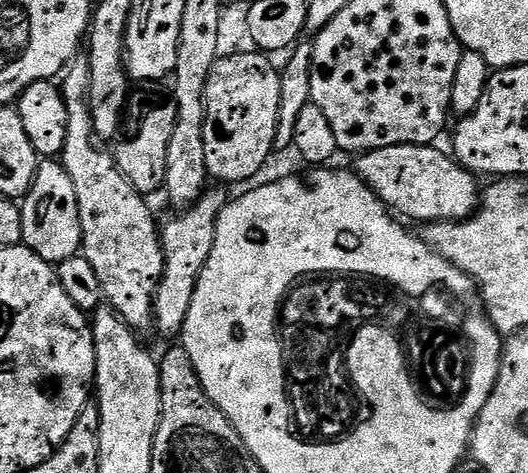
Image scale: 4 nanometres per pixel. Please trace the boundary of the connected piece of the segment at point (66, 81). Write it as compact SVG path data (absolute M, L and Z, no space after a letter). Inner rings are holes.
M80 54L71 61L69 67L62 73L61 76L61 91L64 100L67 101L67 113L69 114L69 126L65 130L65 146L61 153L61 163L65 171L69 174L69 178L73 178L73 190L77 190L77 210L81 218L81 238L83 239L83 247L81 255L87 259L89 266L93 266L93 271L97 273L97 282L101 282L101 290L103 291L104 301L109 302L110 307L115 309L115 313L125 321L137 334L143 332L151 332L155 323L155 301L153 299L155 292L159 288L159 283L163 277L163 241L161 239L161 228L157 223L155 225L155 216L151 213L151 208L147 205L148 197L136 190L129 182L129 178L125 178L125 174L121 174L121 170L117 166L114 155L110 151L107 152L103 148L98 148L101 144L100 137L95 134L93 126L93 118L91 117L91 105L88 100L89 89L91 87L91 66L86 55Z

